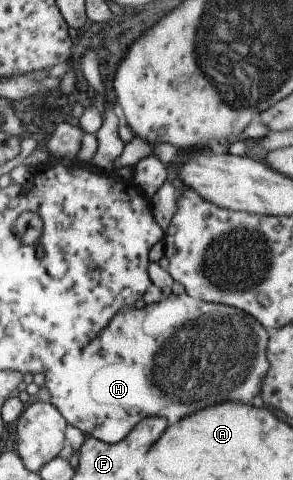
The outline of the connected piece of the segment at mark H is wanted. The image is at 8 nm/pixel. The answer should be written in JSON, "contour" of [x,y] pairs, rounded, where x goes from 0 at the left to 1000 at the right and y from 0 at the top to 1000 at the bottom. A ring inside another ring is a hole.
{"contour":[[[635,608],[597,615],[580,613],[556,619],[546,627],[522,633],[495,633],[481,644],[440,635],[416,638],[389,660],[369,671],[355,685],[345,685],[328,702],[317,702],[300,719],[276,729],[229,735],[205,756],[167,769],[154,777],[154,806],[171,815],[171,838],[177,838],[212,863],[212,869],[259,894],[273,894],[280,902],[307,906],[362,921],[386,925],[433,910],[433,902],[498,865],[532,865],[546,860],[546,869],[567,869],[573,881],[601,881],[608,873],[669,860],[676,852],[696,852],[710,844],[737,844],[751,835],[826,835],[826,840],[853,840],[874,823],[884,823],[891,806],[918,771],[918,748],[911,746],[911,715],[922,694],[863,656],[823,644],[765,635],[744,629],[700,629],[648,619]]]}

